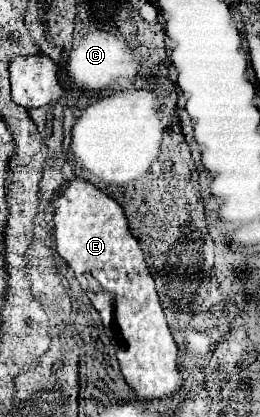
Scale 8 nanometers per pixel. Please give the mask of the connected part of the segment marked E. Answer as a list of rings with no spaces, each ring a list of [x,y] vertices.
[[[72,180],[54,198],[56,250],[74,270],[82,290],[100,312],[106,334],[116,346],[116,356],[126,382],[142,398],[168,396],[178,382],[178,348],[168,330],[154,278],[144,262],[138,240],[128,230],[128,220],[118,202],[90,182]]]

